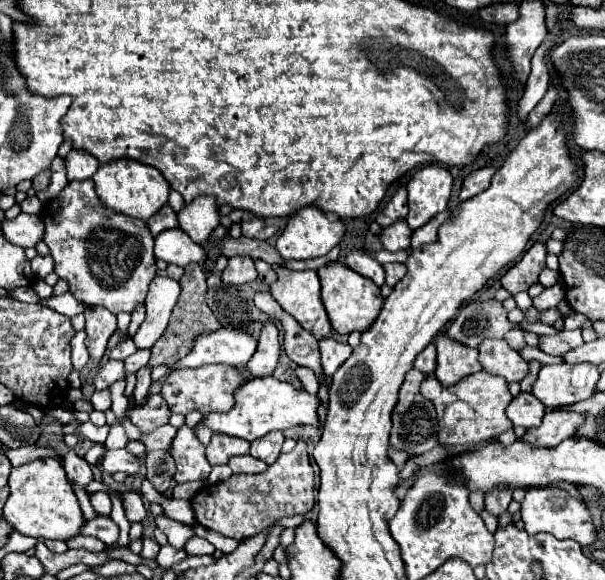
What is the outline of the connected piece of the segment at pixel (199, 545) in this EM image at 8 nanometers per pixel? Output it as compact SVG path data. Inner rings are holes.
M193 536L193 538L189 538L187 544L185 544L185 552L187 552L187 554L195 554L195 556L201 556L201 554L209 554L209 556L211 556L211 554L215 552L215 546L213 546L211 542L203 540L203 538Z

